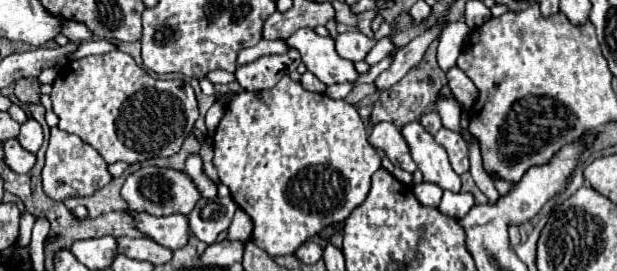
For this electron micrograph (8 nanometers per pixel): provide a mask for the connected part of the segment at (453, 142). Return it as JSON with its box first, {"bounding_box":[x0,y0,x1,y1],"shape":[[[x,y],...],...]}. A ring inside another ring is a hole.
{"bounding_box":[434,128,470,174],"shape":[[[440,128],[440,132],[434,136],[434,140],[448,152],[450,164],[452,164],[456,174],[468,172],[468,168],[470,168],[468,148],[466,148],[466,142],[462,140],[462,136],[458,132],[452,132],[448,128]]]}

